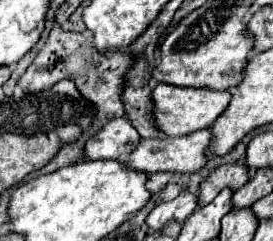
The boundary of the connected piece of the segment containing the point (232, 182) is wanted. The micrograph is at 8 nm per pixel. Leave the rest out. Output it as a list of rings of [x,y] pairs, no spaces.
[[[220,165],[218,169],[214,169],[202,183],[200,183],[200,193],[198,193],[198,207],[208,205],[222,189],[232,189],[238,191],[240,187],[246,185],[246,181],[250,179],[250,173],[246,169],[246,165]]]

